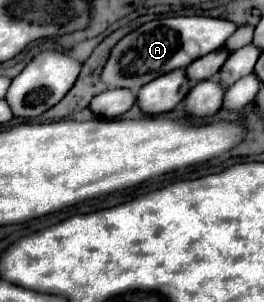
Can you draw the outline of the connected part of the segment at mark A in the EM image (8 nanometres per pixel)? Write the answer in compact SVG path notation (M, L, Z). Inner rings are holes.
M177 16L177 18L163 18L163 20L153 20L125 38L121 38L105 64L105 70L101 72L101 82L107 84L109 90L113 88L129 88L137 92L141 86L147 82L177 70L177 68L187 68L193 60L215 52L217 48L225 46L227 38L237 30L237 26L229 20L219 20L219 18L205 18L205 16Z

